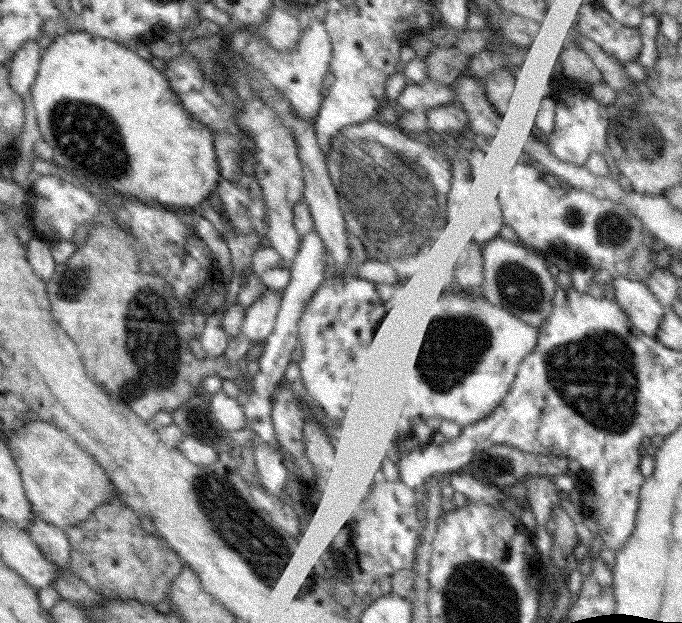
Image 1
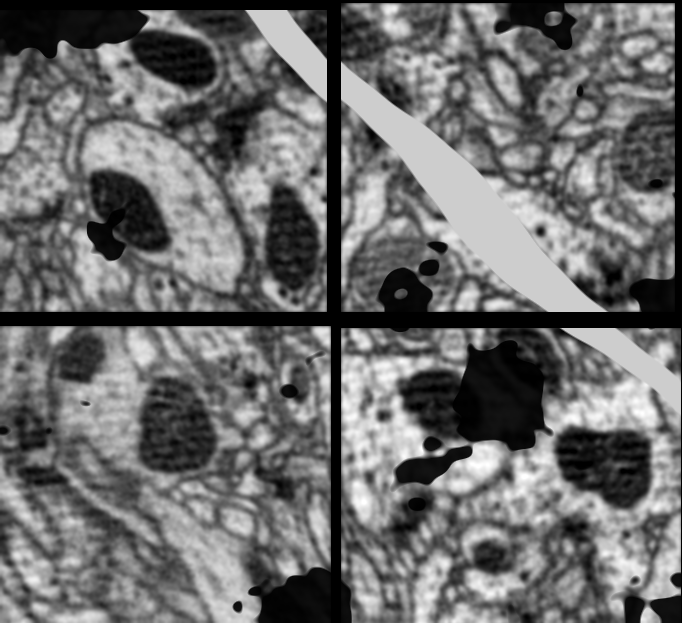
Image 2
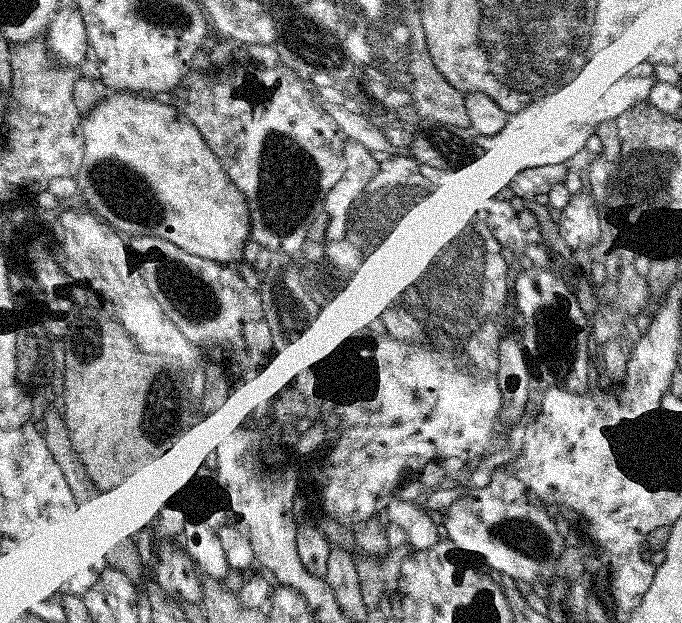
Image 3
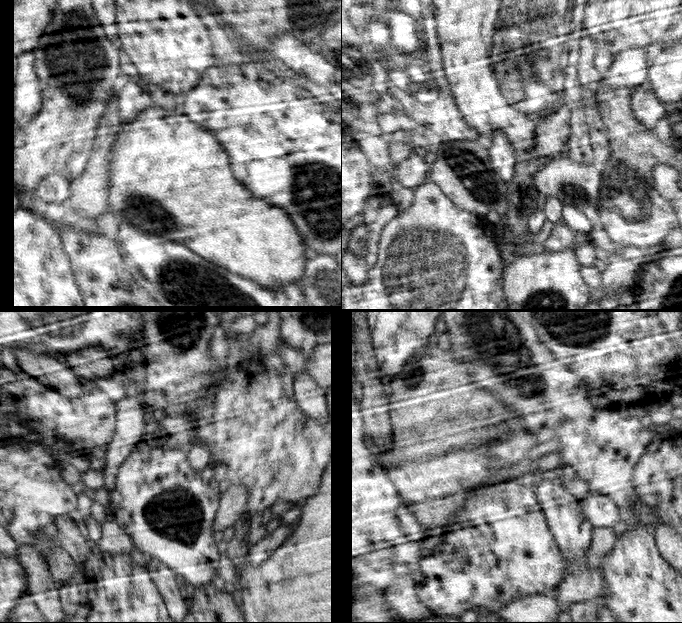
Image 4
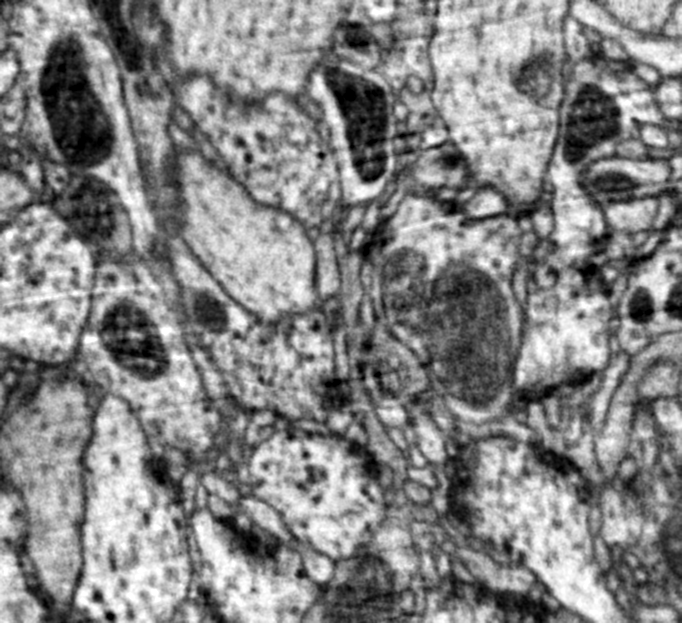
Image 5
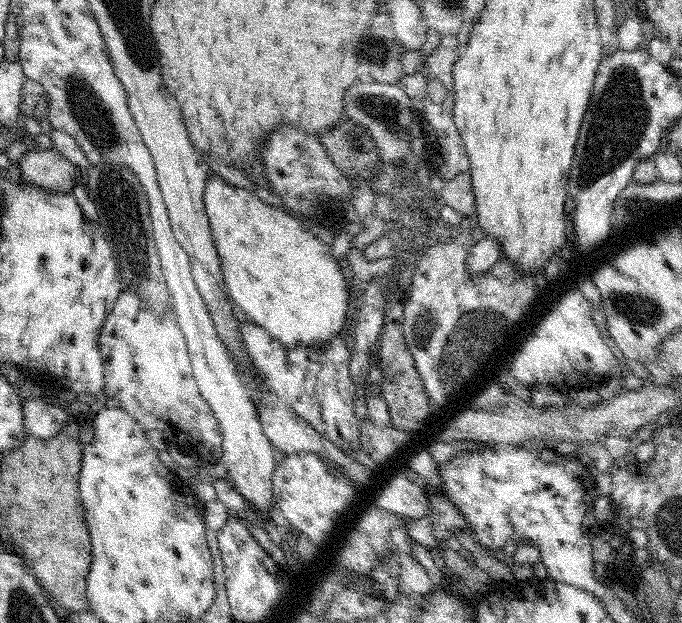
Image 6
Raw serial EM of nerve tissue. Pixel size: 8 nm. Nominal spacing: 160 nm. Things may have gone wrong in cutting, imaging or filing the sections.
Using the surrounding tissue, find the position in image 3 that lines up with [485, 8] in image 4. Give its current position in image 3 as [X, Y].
[472, 0]

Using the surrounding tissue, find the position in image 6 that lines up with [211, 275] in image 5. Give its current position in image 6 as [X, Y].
[218, 276]

